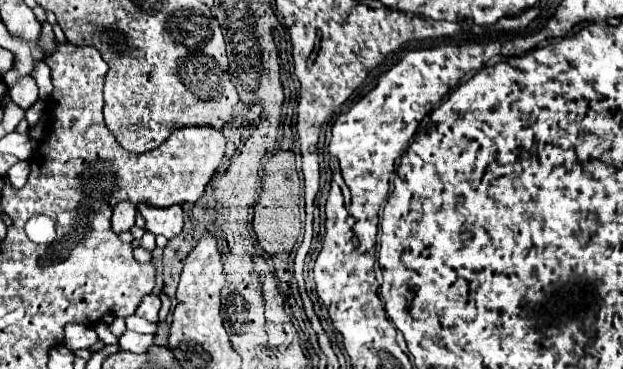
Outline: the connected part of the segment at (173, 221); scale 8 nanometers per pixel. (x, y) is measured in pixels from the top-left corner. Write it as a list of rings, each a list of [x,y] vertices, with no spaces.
[[[140,203],[138,211],[146,219],[146,231],[150,231],[154,235],[164,235],[166,239],[172,239],[182,231],[182,209],[180,209],[180,205],[156,209],[156,207]]]

